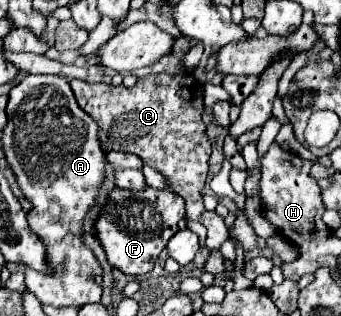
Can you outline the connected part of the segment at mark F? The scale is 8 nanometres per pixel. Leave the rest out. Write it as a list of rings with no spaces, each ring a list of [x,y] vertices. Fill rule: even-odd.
[[[116,188],[110,194],[108,206],[102,210],[102,216],[96,222],[96,232],[106,250],[110,266],[138,276],[152,270],[158,254],[178,232],[180,220],[184,220],[184,200],[178,194],[160,192],[154,188],[140,192]]]

